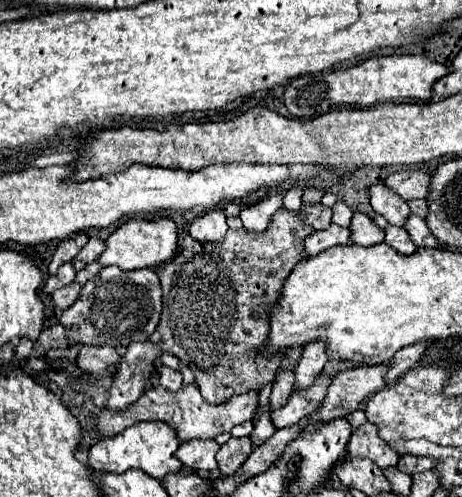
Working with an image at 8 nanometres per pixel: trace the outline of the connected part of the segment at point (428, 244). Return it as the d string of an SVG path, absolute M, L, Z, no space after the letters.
M410 215L406 221L406 231L410 233L410 237L418 249L436 249L438 247L436 237L432 235L432 231L428 229L428 225L422 217Z

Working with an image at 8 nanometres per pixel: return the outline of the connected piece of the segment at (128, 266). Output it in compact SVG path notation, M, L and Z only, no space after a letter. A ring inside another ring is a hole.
M128 219L122 223L108 239L106 239L106 251L98 257L100 265L116 265L122 271L134 271L134 269L146 269L146 267L158 267L162 263L168 263L176 255L176 225L172 219Z

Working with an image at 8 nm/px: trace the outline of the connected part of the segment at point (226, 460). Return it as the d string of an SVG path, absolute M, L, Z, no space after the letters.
M232 437L226 445L220 447L216 459L218 459L218 469L224 477L234 475L238 471L238 467L242 467L242 463L250 457L250 453L254 451L250 437Z

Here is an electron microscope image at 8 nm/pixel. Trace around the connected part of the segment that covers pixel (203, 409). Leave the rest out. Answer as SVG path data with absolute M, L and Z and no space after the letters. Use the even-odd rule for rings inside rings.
M184 385L178 393L170 393L164 387L154 387L154 389L146 391L136 403L132 403L122 413L102 409L102 413L98 417L98 429L100 429L102 437L108 437L108 435L124 431L126 427L140 423L140 421L164 421L170 427L174 427L178 433L178 439L182 443L186 443L190 439L214 439L216 435L230 431L234 425L250 421L254 417L256 407L258 407L258 393L254 393L254 391L250 391L248 395L236 395L230 401L220 403L220 405L210 405L208 401L204 401L204 397L200 395L196 385Z

